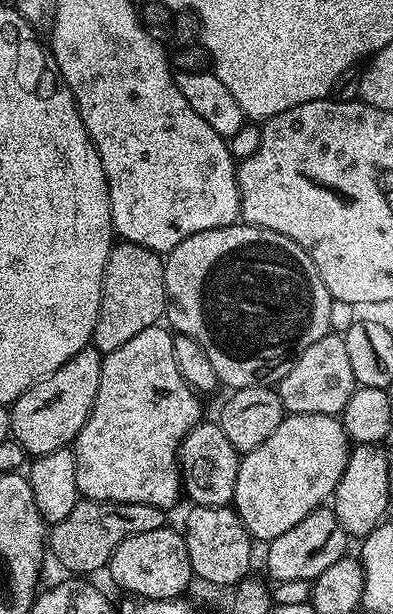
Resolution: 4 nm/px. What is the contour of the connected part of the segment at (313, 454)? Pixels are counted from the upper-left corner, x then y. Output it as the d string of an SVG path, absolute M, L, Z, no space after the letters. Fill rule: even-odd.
M292 414L283 417L280 425L276 425L276 433L272 433L264 445L256 445L256 449L245 452L238 461L232 506L248 529L251 540L269 541L280 537L280 533L288 533L292 525L304 521L308 513L323 506L333 496L344 473L344 465L348 465L351 450L352 441L342 427L341 418L332 415Z

